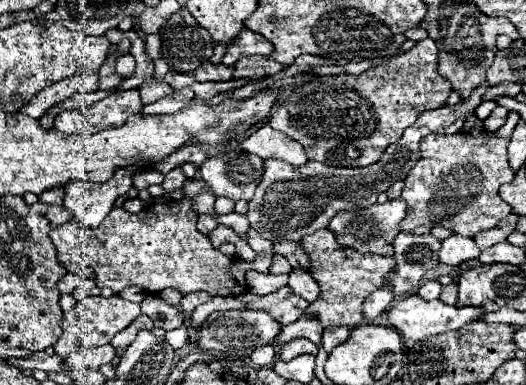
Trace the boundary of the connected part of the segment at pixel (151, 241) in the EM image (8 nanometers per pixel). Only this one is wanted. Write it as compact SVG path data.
M187 178L183 185L183 198L173 200L167 204L149 204L145 206L139 214L129 214L123 208L115 208L109 212L109 216L99 224L97 228L83 228L75 218L61 224L59 228L51 230L51 240L57 250L57 260L62 266L67 264L81 264L81 266L91 266L95 270L95 282L99 288L111 288L113 292L121 292L127 286L139 286L147 294L159 294L165 288L175 288L181 294L189 294L195 290L205 290L211 296L237 296L243 290L245 284L245 272L247 270L257 270L257 272L269 272L271 266L271 256L273 252L267 254L257 254L253 262L245 262L241 258L229 258L221 254L217 248L211 246L209 238L201 234L195 224L197 224L197 212L193 210L193 200L197 195L211 191L204 180Z

